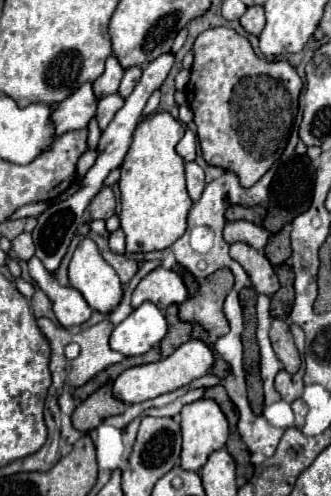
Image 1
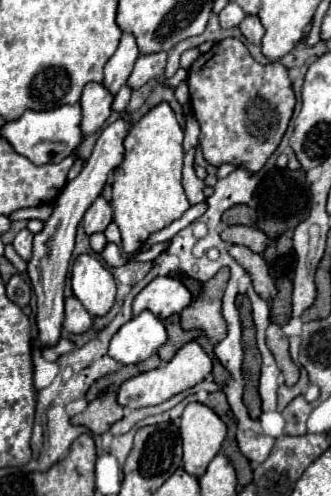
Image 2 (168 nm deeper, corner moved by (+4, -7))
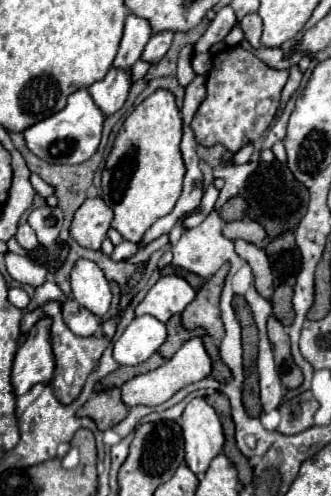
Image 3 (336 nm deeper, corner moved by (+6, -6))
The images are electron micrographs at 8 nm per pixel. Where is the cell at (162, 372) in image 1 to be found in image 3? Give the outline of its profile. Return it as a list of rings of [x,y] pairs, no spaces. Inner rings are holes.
[[[192,338],[188,340],[170,360],[166,360],[160,368],[156,370],[150,370],[146,374],[140,374],[132,380],[128,380],[124,386],[122,386],[122,402],[126,406],[138,406],[138,404],[144,404],[144,406],[158,406],[162,402],[166,402],[168,398],[172,398],[178,390],[182,390],[184,386],[192,384],[192,382],[198,382],[202,378],[206,378],[212,370],[212,364],[210,364],[210,358],[206,354],[206,348],[202,344],[202,338]]]

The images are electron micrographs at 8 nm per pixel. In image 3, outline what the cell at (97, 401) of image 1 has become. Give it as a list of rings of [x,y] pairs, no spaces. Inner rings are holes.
[[[110,388],[94,394],[80,410],[78,416],[88,416],[100,430],[108,430],[122,422],[128,414],[128,406],[120,400],[120,388]]]

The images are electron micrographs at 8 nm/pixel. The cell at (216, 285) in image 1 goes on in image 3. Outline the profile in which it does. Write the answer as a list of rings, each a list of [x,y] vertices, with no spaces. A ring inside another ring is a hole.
[[[226,262],[212,278],[208,278],[204,282],[204,286],[198,290],[194,302],[190,302],[186,306],[186,310],[182,312],[182,324],[184,328],[192,330],[192,328],[206,328],[206,332],[220,342],[224,338],[224,324],[220,320],[220,308],[218,308],[218,300],[220,300],[220,292],[224,286],[224,278],[230,270],[230,264]]]

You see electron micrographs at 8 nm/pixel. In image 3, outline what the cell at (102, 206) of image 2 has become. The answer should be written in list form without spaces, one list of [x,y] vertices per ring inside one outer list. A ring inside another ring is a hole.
[[[88,198],[72,218],[70,236],[84,248],[100,250],[112,218],[114,212],[104,204],[102,198]]]

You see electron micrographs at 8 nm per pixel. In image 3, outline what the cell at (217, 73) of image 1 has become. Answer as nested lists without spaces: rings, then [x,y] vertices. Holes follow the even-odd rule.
[[[230,46],[214,54],[206,82],[208,96],[190,122],[196,142],[202,146],[222,144],[232,154],[238,152],[242,146],[256,142],[276,116],[286,80],[288,70],[274,70],[266,66],[262,60],[258,60],[252,52],[244,50],[242,46]]]

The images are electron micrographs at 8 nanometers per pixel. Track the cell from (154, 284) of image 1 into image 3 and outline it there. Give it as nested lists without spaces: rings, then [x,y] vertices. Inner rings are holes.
[[[162,276],[138,304],[136,316],[150,314],[160,322],[168,322],[174,314],[180,314],[194,296],[194,288],[182,276]]]

